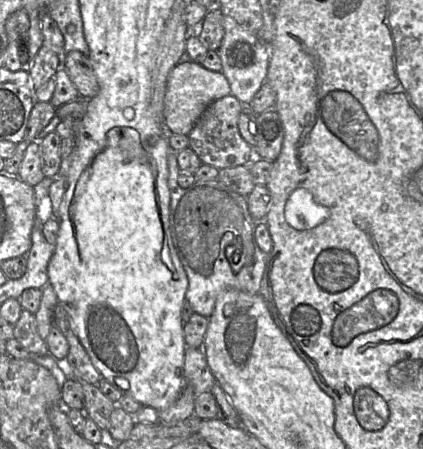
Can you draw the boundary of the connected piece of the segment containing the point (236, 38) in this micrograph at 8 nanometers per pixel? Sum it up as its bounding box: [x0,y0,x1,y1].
[216,16,270,104]

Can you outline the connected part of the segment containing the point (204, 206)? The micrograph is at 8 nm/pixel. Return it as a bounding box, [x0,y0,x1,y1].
[167,151,267,318]

